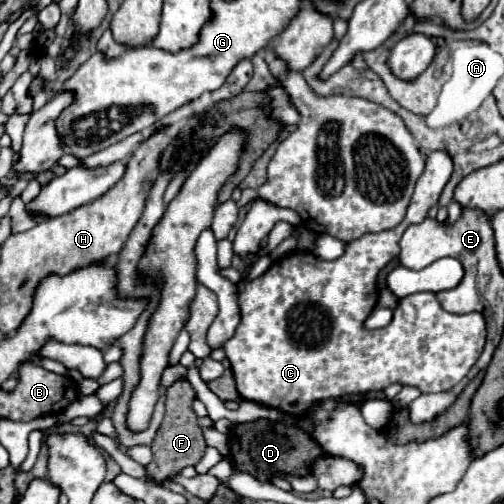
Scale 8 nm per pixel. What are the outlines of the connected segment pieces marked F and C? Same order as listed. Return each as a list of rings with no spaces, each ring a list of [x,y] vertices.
[[[181,379],[177,381],[173,387],[167,389],[167,405],[165,405],[165,417],[161,423],[161,429],[157,431],[157,437],[151,443],[153,449],[153,461],[145,467],[147,479],[157,483],[157,485],[165,485],[167,479],[173,479],[175,475],[179,475],[179,471],[187,465],[197,465],[199,459],[203,457],[205,451],[205,437],[201,427],[197,425],[197,415],[193,411],[193,401],[197,399],[195,389],[189,385],[189,381]]]
[[[431,151],[423,175],[415,185],[411,205],[405,219],[389,231],[367,233],[347,245],[343,257],[335,261],[323,261],[309,251],[293,251],[289,257],[275,261],[265,275],[247,283],[239,293],[241,323],[223,349],[231,363],[237,393],[245,401],[253,401],[267,409],[277,409],[289,415],[307,415],[317,401],[329,397],[361,399],[367,393],[383,391],[393,383],[417,385],[421,393],[439,393],[457,385],[479,359],[485,341],[487,325],[481,313],[453,315],[441,309],[435,293],[415,293],[399,301],[393,321],[385,329],[365,329],[365,319],[377,307],[377,275],[379,271],[399,255],[399,239],[413,223],[427,219],[427,213],[437,205],[443,187],[453,173],[453,159],[447,151]]]

